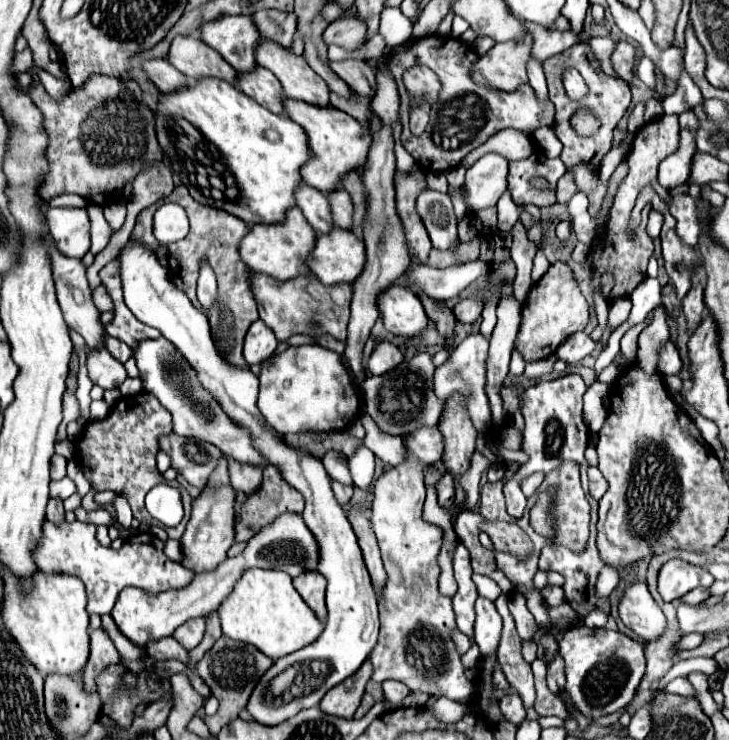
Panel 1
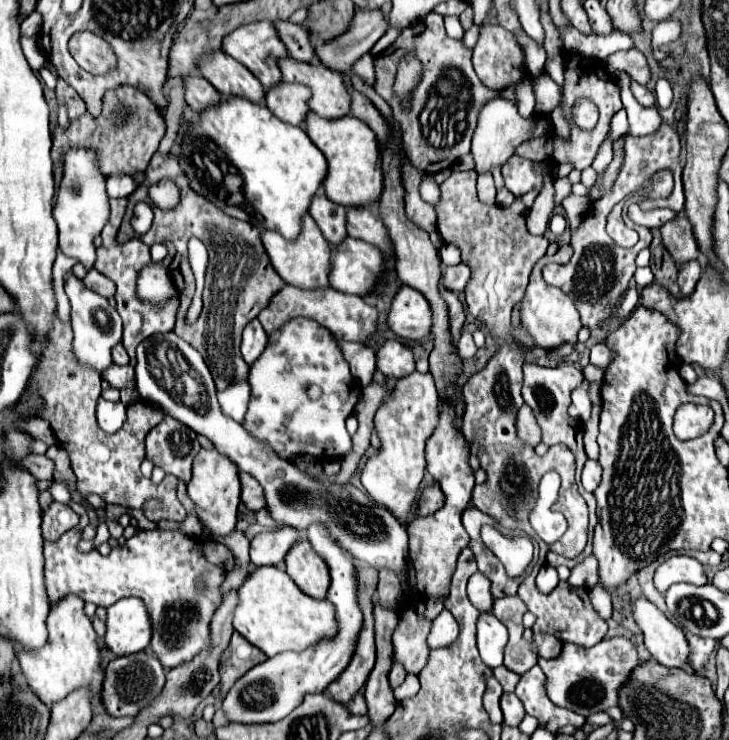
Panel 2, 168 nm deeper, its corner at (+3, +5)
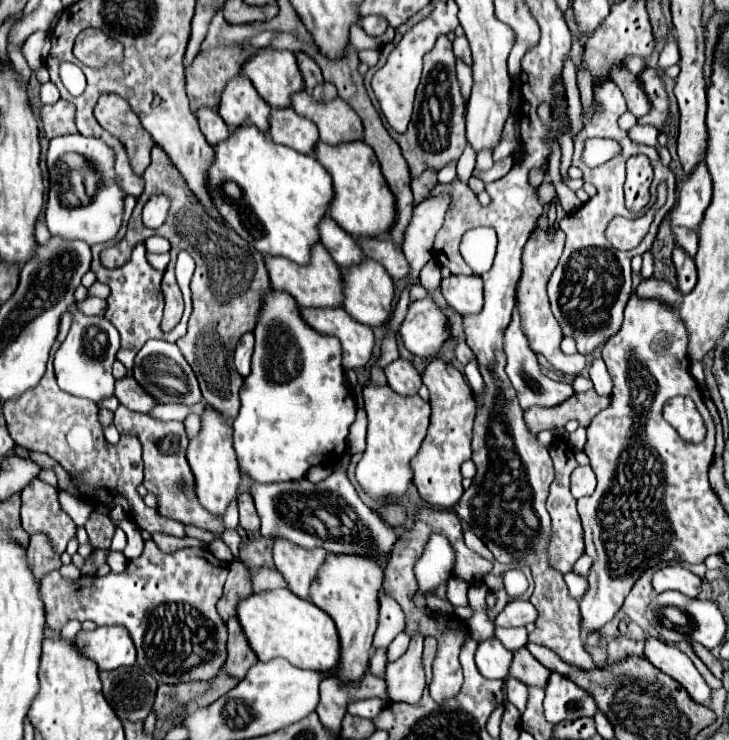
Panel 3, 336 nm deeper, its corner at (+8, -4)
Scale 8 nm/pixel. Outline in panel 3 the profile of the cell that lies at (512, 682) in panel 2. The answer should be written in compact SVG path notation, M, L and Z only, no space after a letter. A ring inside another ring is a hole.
M508 677L508 679L504 681L504 691L506 691L506 699L508 699L512 705L516 705L520 711L524 711L526 699L528 699L528 687L526 687L522 681L518 681L518 679L514 679L514 677Z

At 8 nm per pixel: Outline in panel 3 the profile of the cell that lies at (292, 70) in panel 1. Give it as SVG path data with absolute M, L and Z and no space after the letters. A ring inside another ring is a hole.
M302 89L292 95L292 109L312 119L320 129L320 139L328 145L362 139L362 121L356 111L334 97L330 103L318 103L310 91Z

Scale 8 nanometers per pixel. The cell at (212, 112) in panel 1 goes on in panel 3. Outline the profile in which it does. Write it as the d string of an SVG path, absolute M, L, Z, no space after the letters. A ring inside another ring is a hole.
M252 123L240 125L232 129L228 139L214 147L214 163L208 169L206 187L226 225L252 247L256 247L262 255L280 255L298 265L306 265L310 261L310 247L318 241L316 227L326 215L332 199L332 177L312 155L302 155L300 151L274 143L268 133L260 131Z

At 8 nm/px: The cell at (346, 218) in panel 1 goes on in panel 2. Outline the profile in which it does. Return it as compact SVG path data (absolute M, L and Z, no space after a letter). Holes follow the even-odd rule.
M349 208L347 212L347 232L351 238L377 246L385 256L393 254L389 232L377 214L373 214L369 208Z

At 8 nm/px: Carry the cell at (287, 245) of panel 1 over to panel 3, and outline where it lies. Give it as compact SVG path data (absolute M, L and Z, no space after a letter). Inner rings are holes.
M316 243L312 247L308 265L296 265L286 257L268 255L266 267L270 273L272 287L294 297L300 307L338 307L342 303L342 273L322 243Z

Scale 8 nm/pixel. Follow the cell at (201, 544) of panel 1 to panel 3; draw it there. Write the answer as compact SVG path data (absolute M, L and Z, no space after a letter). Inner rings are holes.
M210 407L202 415L200 435L190 441L188 463L190 463L194 479L196 479L198 501L214 517L224 517L230 501L236 497L236 489L240 483L240 471L238 471L234 447L232 447L232 427L230 427L230 423L226 423L222 419L222 415L218 415L218 411L214 411Z

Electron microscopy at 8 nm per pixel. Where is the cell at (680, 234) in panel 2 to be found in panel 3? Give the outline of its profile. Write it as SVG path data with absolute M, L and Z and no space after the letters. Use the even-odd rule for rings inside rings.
M674 227L674 241L678 247L682 247L690 257L696 255L696 249L698 249L698 235L696 231L690 231L690 229L684 229L684 227Z

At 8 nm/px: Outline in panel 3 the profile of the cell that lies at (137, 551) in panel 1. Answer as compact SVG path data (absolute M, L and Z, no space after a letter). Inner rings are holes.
M152 539L144 543L140 557L128 561L122 573L110 571L98 579L72 581L64 579L60 571L50 571L42 577L42 599L46 605L46 623L52 631L62 631L70 619L94 621L96 625L124 625L138 649L138 665L150 673L158 683L182 681L210 681L218 677L226 661L226 625L218 617L216 603L222 597L222 587L228 577L228 563L222 563L202 547L184 547L174 553L164 553Z

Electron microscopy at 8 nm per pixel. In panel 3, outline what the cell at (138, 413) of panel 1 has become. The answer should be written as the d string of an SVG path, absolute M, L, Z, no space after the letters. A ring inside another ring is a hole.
M70 313L62 315L54 347L50 349L48 371L44 373L40 383L34 389L26 391L22 397L10 399L2 405L2 413L8 423L10 437L20 447L50 455L70 475L80 477L80 487L86 495L96 495L100 503L106 503L108 509L120 505L126 517L132 519L142 531L148 533L160 531L160 533L184 537L182 523L174 519L166 519L164 515L158 515L156 509L146 507L136 491L136 487L142 481L142 443L138 441L138 437L134 433L122 433L120 441L116 445L110 445L102 435L102 425L98 421L98 405L90 399L74 397L58 387L52 367L52 355L64 341L70 325L72 325L72 315Z

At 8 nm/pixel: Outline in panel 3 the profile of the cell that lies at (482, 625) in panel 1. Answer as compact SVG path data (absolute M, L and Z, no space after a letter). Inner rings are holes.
M496 637L478 643L476 667L486 679L506 679L510 661L512 661L512 651L508 651Z

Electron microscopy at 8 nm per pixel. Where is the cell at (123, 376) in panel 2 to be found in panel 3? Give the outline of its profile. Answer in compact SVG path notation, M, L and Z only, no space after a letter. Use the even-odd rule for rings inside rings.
M124 377L116 381L116 397L122 405L138 413L148 413L156 405L156 401L146 395L146 391L136 383L134 377Z

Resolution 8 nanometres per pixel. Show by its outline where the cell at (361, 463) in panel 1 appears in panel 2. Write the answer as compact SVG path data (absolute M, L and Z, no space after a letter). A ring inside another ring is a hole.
M291 318L281 328L269 334L265 352L249 370L251 400L243 420L243 428L257 440L269 446L281 460L295 462L299 456L313 458L343 458L351 452L351 436L345 428L345 420L353 414L353 408L361 396L361 386L349 372L341 348L333 334L309 318Z

